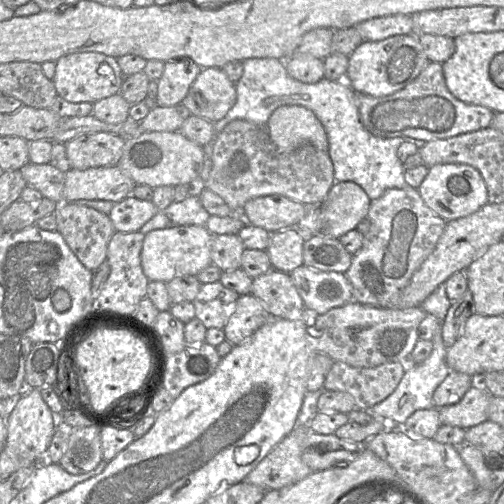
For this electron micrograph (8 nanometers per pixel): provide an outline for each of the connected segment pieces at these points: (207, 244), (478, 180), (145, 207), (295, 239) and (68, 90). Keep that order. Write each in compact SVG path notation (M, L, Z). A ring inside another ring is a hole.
M183 225L158 229L145 235L141 250L141 265L149 281L168 283L175 277L196 276L212 265L211 240L213 235L205 226Z
M439 164L428 168L419 188L420 197L433 213L446 222L466 217L487 204L487 188L480 173L469 165Z
M129 195L114 204L109 218L117 232L139 232L158 212L152 201L139 200Z
M296 228L271 233L267 255L272 269L290 273L303 265L303 236Z
M77 52L56 61L53 82L57 94L66 101L94 104L101 99L118 94L124 78L116 58L99 52Z

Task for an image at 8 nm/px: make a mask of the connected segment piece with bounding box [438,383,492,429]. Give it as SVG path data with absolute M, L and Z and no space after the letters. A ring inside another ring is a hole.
M475 383L459 402L438 408L440 423L469 429L488 420L491 397L482 385Z

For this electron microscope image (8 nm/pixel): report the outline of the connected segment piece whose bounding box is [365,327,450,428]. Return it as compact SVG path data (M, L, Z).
M441 327L435 332L432 343L433 349L430 356L420 364L408 365L396 389L380 403L365 409L369 415L383 417L391 428L402 428L403 423L416 410L434 407L433 393L450 372L445 360L448 348L444 345Z

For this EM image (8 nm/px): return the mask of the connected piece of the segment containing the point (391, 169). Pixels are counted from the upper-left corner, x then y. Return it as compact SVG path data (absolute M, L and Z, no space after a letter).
M250 58L242 61L243 74L236 85L237 99L235 105L218 122L214 123L214 134L212 140L203 146L204 164L200 177L205 181L211 165L213 166L214 142L220 132L227 124L236 119L246 120L259 125L266 125L272 113L280 106L300 105L312 110L322 123L329 143L329 156L334 168L334 179L336 182L354 182L359 185L367 194L369 199L378 199L389 189L403 189L407 187L404 181L404 167L397 156L399 146L408 142L422 148L426 142L410 137L379 138L368 132L362 125L359 112L355 101L355 92L344 81L331 81L322 78L316 83L303 83L291 77L287 70L285 61L277 58Z

